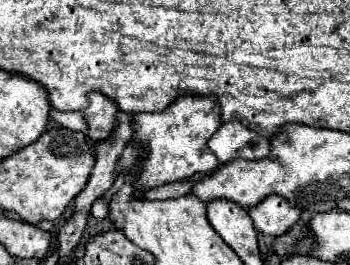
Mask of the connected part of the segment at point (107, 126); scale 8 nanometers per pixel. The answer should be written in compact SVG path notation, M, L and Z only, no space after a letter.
M103 93L89 95L89 107L83 111L83 115L87 119L89 135L93 141L103 141L111 135L111 131L119 125L117 113L119 113L119 105L107 95Z

